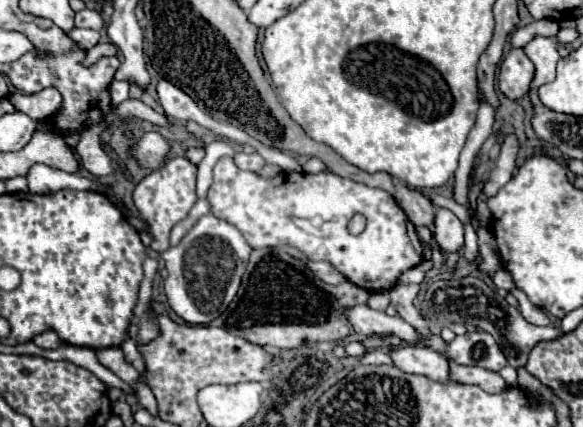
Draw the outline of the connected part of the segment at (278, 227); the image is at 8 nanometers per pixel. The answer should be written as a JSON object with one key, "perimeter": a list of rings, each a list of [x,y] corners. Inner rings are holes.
{"perimeter":[[[224,157],[214,167],[214,183],[208,189],[208,203],[210,203],[212,215],[234,225],[252,247],[278,247],[278,245],[296,247],[312,261],[330,263],[350,283],[370,293],[392,289],[398,277],[406,269],[412,269],[422,261],[422,243],[420,243],[420,255],[418,255],[418,251],[414,249],[408,237],[406,213],[400,209],[396,199],[384,189],[372,189],[352,179],[338,177],[332,171],[322,171],[316,175],[282,171],[276,177],[262,177],[258,173],[238,169],[230,157]],[[356,213],[362,213],[366,217],[366,229],[360,235],[352,235],[348,231],[348,221]]]}

